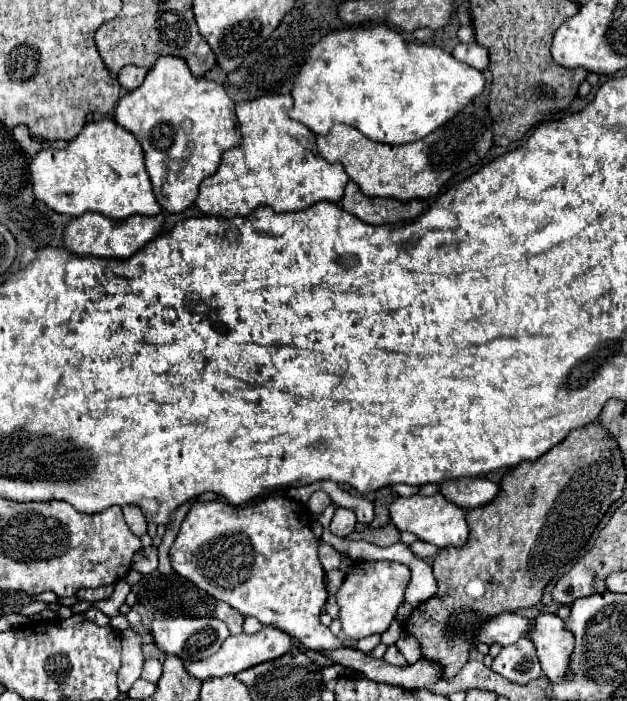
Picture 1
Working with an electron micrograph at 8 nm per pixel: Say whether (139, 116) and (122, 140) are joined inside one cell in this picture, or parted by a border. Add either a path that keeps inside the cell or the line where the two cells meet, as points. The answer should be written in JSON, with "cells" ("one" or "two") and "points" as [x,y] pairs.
{"cells":"two","points":[[112,116],[121,127],[130,131],[143,146],[145,150],[145,167],[152,183],[153,193],[155,193],[155,197],[163,209]]}

